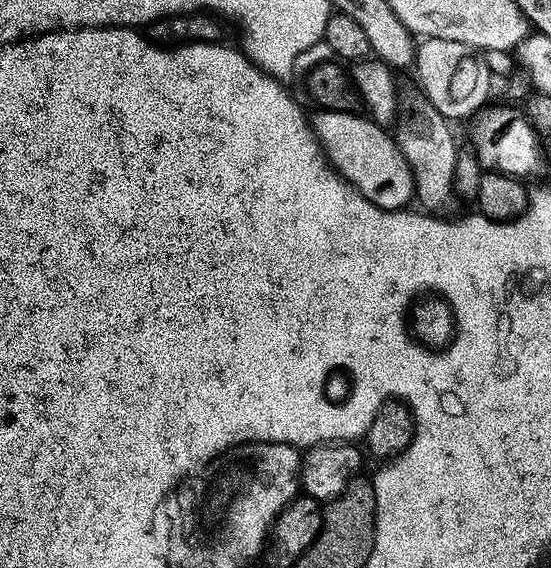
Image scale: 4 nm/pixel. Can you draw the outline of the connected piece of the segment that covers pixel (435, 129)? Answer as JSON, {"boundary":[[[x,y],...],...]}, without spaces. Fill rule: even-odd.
{"boundary":[[[423,93],[403,95],[402,101],[399,103],[398,110],[402,117],[395,123],[394,137],[398,148],[400,149],[400,157],[403,165],[412,173],[412,186],[416,189],[416,198],[421,202],[423,209],[428,212],[440,212],[444,205],[452,198],[452,185],[456,182],[456,138],[452,135],[449,119],[442,116],[442,112],[438,112],[438,108],[434,108],[434,104],[430,104],[430,100],[424,97]]]}

